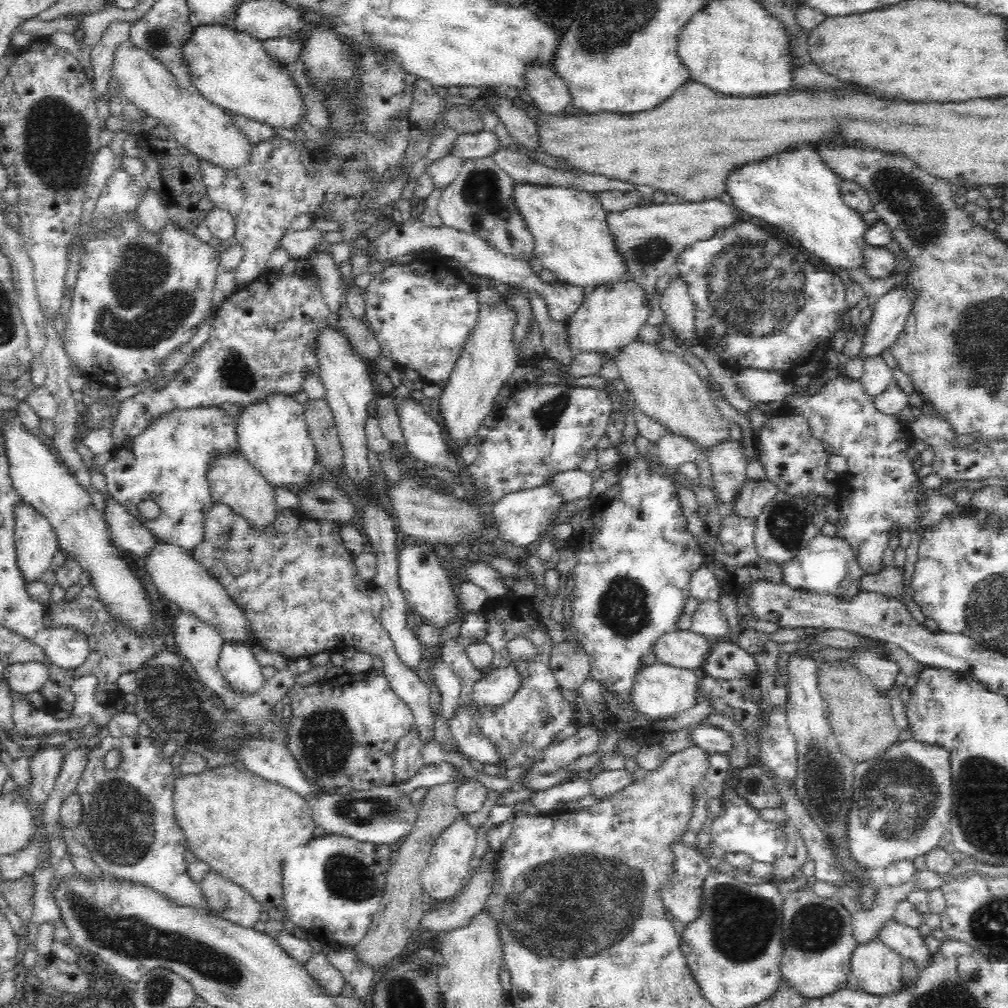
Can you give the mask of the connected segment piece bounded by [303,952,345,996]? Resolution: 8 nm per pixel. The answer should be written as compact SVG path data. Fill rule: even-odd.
M313 953L303 964L303 968L307 970L308 975L314 981L320 984L320 987L328 996L339 996L341 994L345 980L339 970L330 964L324 953Z

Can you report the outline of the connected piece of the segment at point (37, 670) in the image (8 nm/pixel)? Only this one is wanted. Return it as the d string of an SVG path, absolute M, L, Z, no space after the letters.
M32 661L5 666L2 677L14 692L30 694L39 692L48 682L49 672L44 664Z

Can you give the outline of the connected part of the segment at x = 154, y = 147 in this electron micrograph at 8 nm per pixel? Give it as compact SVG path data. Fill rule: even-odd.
M138 134L136 137L140 150L137 158L144 166L141 182L160 197L162 205L166 207L169 224L193 234L194 226L204 223L205 218L216 209L207 196L200 167L203 163L174 138L158 139L150 134Z

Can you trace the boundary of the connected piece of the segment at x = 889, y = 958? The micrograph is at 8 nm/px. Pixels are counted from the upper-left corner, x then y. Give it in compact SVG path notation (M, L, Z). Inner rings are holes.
M879 938L858 945L851 956L851 972L861 991L886 996L903 988L903 960Z

